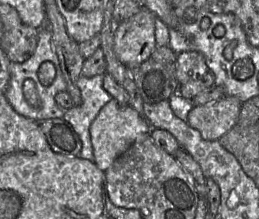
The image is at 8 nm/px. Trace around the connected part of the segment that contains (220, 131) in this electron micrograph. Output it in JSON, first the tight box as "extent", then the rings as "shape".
{"extent":[187,96,242,140],"shape":[[[224,96],[204,105],[194,106],[188,113],[187,123],[198,130],[203,139],[219,140],[238,123],[242,104],[234,96]]]}

